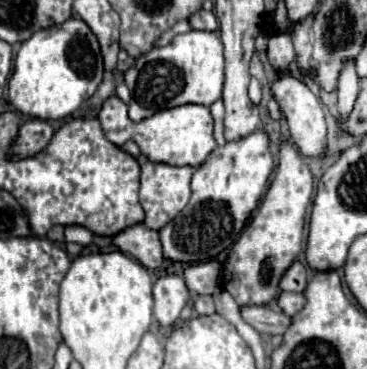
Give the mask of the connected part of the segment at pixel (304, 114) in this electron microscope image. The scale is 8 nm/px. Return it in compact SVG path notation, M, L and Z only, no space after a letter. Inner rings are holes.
M291 72L279 74L279 78L273 84L273 94L287 118L291 138L297 144L299 152L307 158L325 156L325 152L327 152L327 120L325 120L325 112L321 108L321 102L317 100L317 96L305 86L305 82L291 76Z

